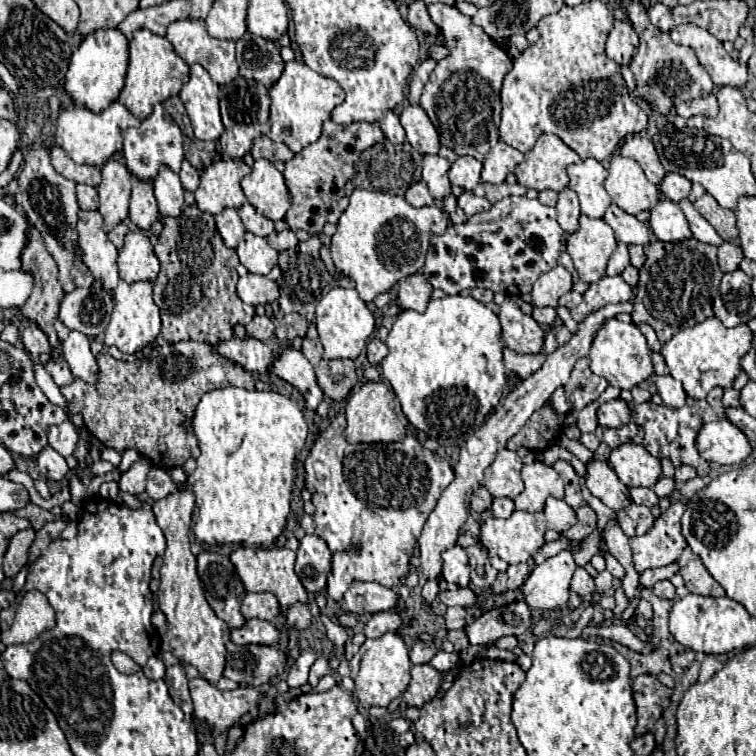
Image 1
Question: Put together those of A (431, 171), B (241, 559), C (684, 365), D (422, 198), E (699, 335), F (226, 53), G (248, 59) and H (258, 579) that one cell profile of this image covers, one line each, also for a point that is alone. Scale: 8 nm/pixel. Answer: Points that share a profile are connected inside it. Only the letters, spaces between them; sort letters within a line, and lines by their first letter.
A
B H
C E
D
F
G

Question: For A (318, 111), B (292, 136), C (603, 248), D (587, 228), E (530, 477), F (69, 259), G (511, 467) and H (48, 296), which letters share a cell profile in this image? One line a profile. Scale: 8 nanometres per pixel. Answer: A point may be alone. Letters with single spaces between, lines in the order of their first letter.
A B
C D
E
F
G
H

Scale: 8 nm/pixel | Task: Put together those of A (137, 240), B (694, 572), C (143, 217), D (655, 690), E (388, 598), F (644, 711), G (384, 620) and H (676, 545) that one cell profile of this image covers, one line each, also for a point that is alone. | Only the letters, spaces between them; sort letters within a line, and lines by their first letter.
A
B
C
D F
E
G
H

